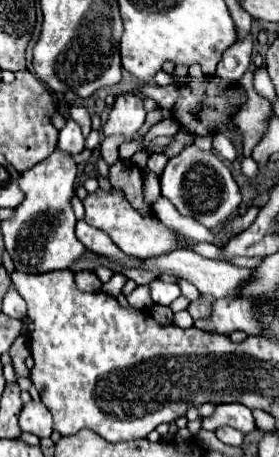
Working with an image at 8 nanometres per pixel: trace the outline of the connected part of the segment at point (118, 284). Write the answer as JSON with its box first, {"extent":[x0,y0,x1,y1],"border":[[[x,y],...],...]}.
{"extent":[102,274,128,297],"border":[[[114,274],[107,283],[103,284],[102,291],[106,294],[117,297],[121,293],[122,287],[127,279],[128,278],[122,274]]]}

